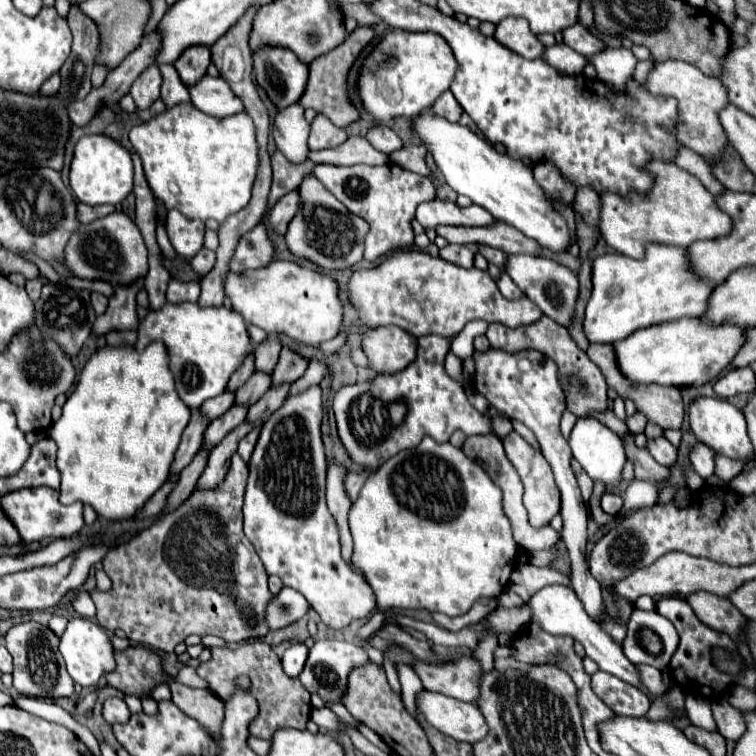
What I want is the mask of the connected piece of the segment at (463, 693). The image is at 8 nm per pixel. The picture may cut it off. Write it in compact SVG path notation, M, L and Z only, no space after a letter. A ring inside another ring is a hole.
M463 655L461 659L455 659L443 665L427 665L421 661L411 665L421 677L423 687L427 691L443 693L447 697L473 703L473 705L477 703L483 669L473 655Z

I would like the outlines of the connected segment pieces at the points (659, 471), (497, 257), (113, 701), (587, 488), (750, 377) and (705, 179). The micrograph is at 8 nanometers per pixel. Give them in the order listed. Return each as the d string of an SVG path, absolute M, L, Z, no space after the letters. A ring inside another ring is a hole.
M627 433L621 437L623 447L625 447L625 457L633 463L635 469L635 477L637 479L651 479L657 483L663 483L669 479L669 469L659 465L649 453L647 449L637 449L635 441L633 441L633 433Z
M479 245L479 253L489 261L489 263L493 263L493 265L497 265L499 269L505 269L505 263L507 263L507 253L503 253L503 251L499 251L499 249L493 249L493 247L481 247Z
M109 697L103 703L103 717L107 723L123 723L129 721L129 709L123 701L123 697Z
M573 459L571 461L571 469L573 469L573 473L575 473L575 477L577 477L577 481L579 481L579 487L581 487L581 493L583 493L583 499L585 501L589 501L589 497L591 497L591 491L593 491L593 481L591 481L591 477L583 471L583 467Z
M751 367L735 369L733 373L723 375L715 383L715 393L719 397L733 397L739 393L751 393L753 389L755 389L755 373L751 371Z
M679 145L673 163L675 163L677 167L685 169L687 173L695 175L711 195L719 195L719 193L723 191L723 185L719 185L719 181L715 181L715 177L711 175L709 163L707 163L701 155L697 155L695 151L691 151L691 149Z

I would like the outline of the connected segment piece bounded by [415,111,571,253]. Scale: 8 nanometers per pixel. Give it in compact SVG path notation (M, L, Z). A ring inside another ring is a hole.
M425 111L415 119L415 135L427 143L439 171L453 191L487 209L497 221L513 225L525 237L533 239L539 247L553 253L563 253L569 249L569 227L563 215L549 203L545 191L537 185L531 167L511 159L509 155L497 153L489 141L475 135L469 127L449 123L443 117L431 115L431 111Z

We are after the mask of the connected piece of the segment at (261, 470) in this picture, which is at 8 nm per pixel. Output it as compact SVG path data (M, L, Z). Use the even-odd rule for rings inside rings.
M313 385L287 397L263 423L249 461L249 481L243 503L245 535L269 575L279 575L287 587L299 591L319 613L323 623L329 627L345 627L355 619L367 617L377 601L363 575L355 573L341 557L337 523L325 503L327 459L321 441L321 419L321 387ZM285 421L301 425L305 437L295 439L297 435L283 431Z

